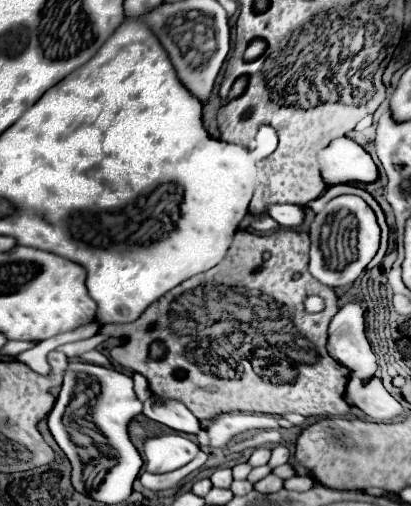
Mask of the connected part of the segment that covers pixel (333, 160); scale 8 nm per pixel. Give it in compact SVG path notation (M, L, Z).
M347 137L333 139L317 155L321 179L325 185L341 183L373 183L377 181L377 165L371 155Z

